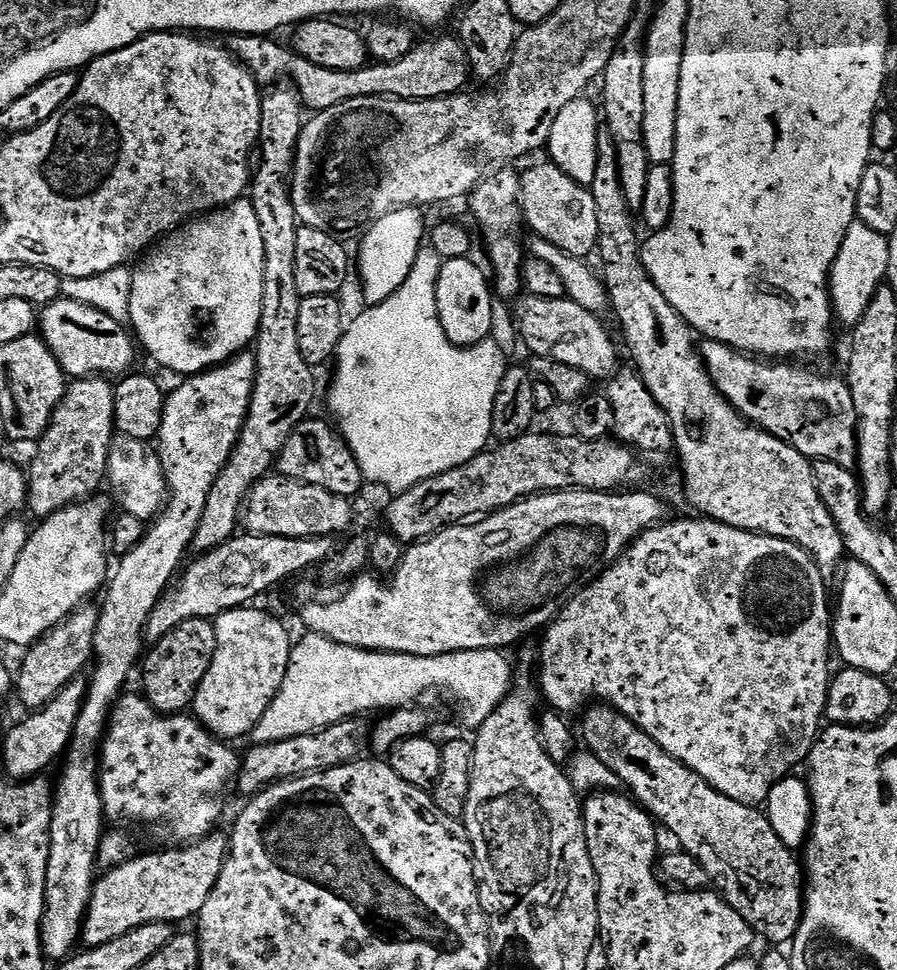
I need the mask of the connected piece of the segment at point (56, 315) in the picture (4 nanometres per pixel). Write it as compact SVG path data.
M63 298L39 309L38 335L52 351L54 358L58 358L60 368L68 378L119 377L131 369L128 367L135 362L138 353L137 341L125 325L94 306Z

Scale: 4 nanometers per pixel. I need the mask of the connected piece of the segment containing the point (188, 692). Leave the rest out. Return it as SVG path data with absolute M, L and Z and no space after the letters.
M212 620L182 622L177 628L170 630L166 638L147 649L142 660L143 695L160 712L187 713L198 694L198 686L202 686L202 678L206 678L206 670L210 670L210 662L214 662L214 650L217 646L216 625Z

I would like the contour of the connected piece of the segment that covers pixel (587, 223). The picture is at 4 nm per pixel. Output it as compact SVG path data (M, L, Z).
M545 162L536 164L533 168L523 169L520 178L520 211L524 213L524 224L532 227L532 236L541 236L546 242L558 246L560 252L571 256L588 258L597 251L598 213L594 207L594 198L585 185L574 182L557 164Z

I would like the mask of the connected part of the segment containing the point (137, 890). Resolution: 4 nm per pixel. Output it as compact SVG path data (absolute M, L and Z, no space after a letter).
M213 830L201 840L194 840L183 846L168 846L165 852L148 852L137 854L125 864L109 868L92 885L92 897L88 903L88 912L84 915L82 940L87 947L102 946L114 938L122 938L130 930L138 926L146 926L150 922L166 922L173 926L179 920L199 917L202 906L206 906L206 898L210 898L210 890L218 882L218 874L222 874L224 859L228 857L230 840L220 830Z

